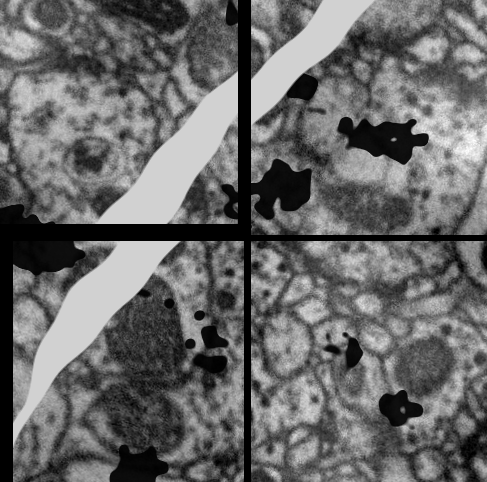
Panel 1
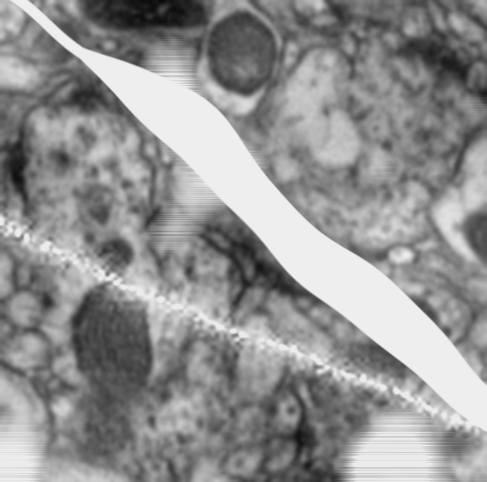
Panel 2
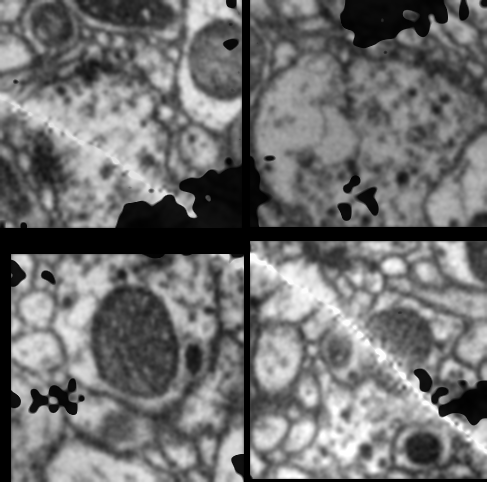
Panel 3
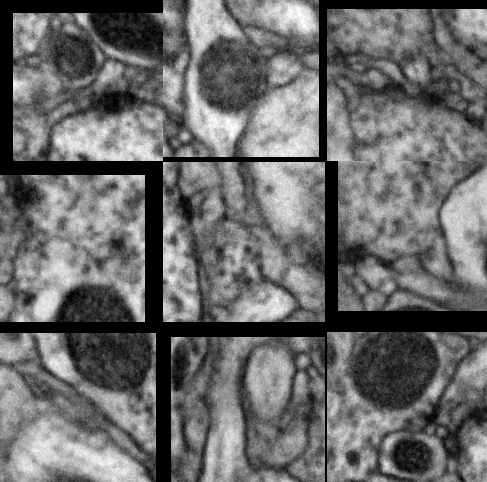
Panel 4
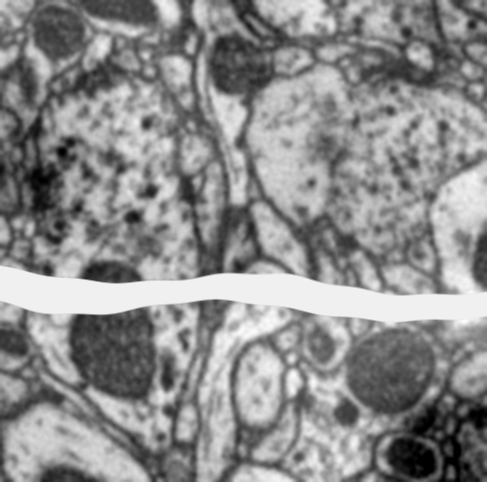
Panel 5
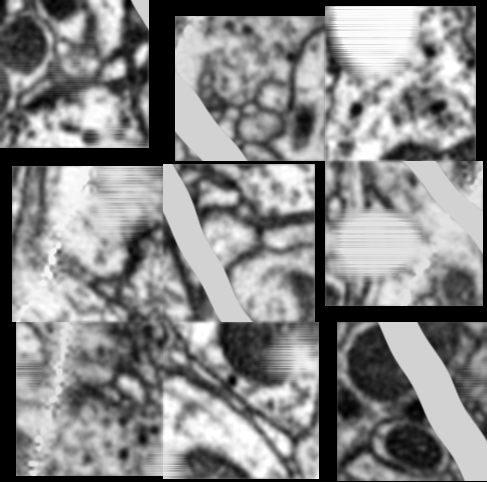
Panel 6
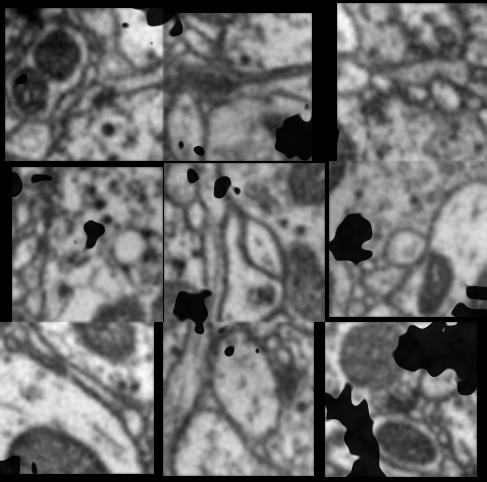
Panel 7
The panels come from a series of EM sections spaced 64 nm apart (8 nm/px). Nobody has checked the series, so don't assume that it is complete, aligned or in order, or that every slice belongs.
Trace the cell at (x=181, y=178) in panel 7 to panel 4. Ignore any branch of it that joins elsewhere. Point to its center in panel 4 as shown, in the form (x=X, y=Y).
(x=202, y=170)

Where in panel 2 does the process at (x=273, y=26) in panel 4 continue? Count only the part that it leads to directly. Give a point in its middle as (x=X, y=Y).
(x=307, y=2)

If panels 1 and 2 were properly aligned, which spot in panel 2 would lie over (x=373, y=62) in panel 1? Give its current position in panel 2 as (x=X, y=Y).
(x=357, y=32)

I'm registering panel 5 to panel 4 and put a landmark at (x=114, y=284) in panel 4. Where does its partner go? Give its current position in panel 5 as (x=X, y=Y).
(x=133, y=259)

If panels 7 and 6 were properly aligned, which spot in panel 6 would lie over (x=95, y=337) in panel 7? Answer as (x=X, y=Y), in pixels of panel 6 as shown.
(x=247, y=355)

